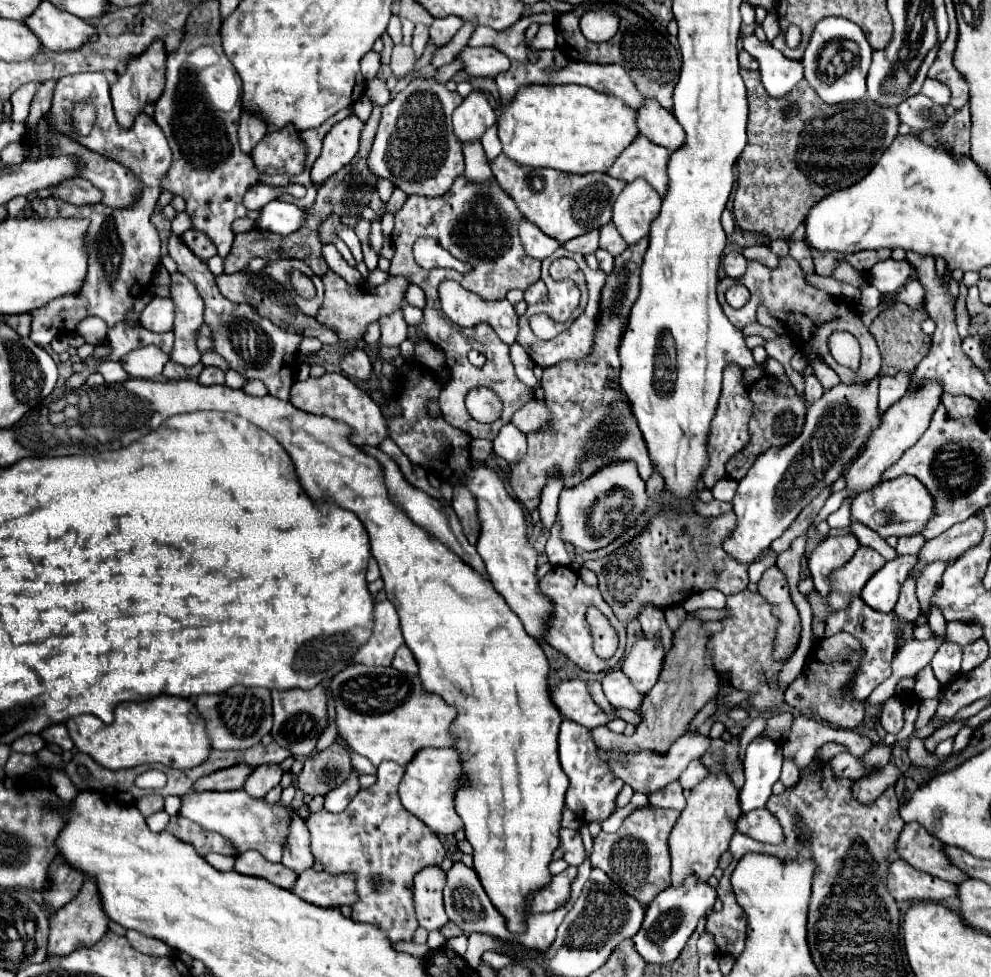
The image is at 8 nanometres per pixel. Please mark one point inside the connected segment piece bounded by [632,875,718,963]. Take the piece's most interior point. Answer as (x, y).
(671, 919)

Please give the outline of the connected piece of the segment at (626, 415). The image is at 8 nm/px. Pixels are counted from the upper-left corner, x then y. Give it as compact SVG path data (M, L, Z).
M648 237L628 245L628 249L614 259L614 269L606 277L606 285L600 295L600 315L592 353L584 359L566 359L544 369L544 377L540 381L544 387L544 403L552 413L552 421L544 429L528 433L528 455L524 461L512 465L510 479L518 501L528 511L538 509L550 471L558 471L566 489L588 479L596 473L596 469L602 469L602 465L610 465L612 461L634 461L644 481L652 475L652 463L648 459L648 449L638 429L638 421L632 413L630 401L624 399L624 393L616 383L620 373L618 345L628 313L640 291L640 267L646 249Z

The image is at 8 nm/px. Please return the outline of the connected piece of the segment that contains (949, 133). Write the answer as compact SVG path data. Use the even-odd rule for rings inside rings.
M964 105L954 115L950 115L948 121L942 123L940 127L920 133L920 139L928 145L946 143L952 147L956 155L962 155L970 151L970 127L972 127L972 121L968 113L968 105Z

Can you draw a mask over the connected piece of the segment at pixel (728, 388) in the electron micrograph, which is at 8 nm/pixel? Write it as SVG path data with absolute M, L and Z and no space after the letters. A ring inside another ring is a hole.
M732 363L724 369L724 385L722 385L722 395L720 395L720 403L718 403L718 411L716 417L712 419L712 431L708 437L708 453L710 453L710 465L706 467L706 471L702 473L702 481L708 489L712 489L712 485L726 475L726 463L748 445L750 437L748 437L748 421L752 417L752 401L748 397L748 391L742 383L742 367Z

